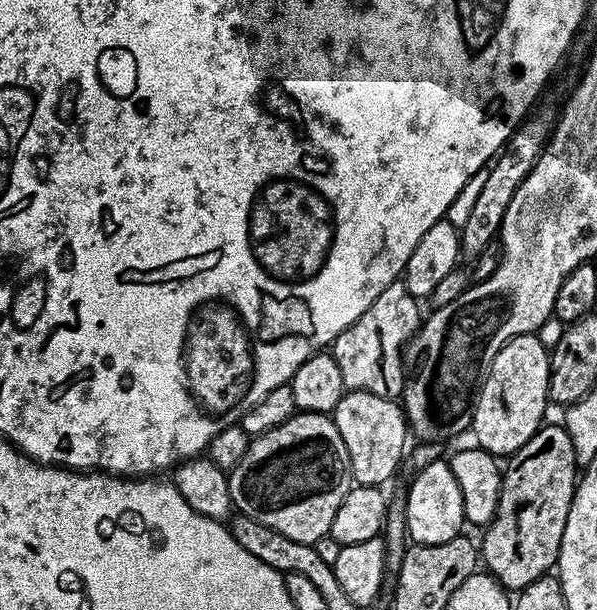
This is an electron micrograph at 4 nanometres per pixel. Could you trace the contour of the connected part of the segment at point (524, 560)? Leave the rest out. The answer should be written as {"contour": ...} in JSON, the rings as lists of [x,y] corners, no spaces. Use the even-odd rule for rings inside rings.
{"contour":[[[542,425],[536,430],[508,459],[509,467],[504,467],[501,476],[501,495],[495,516],[484,527],[485,539],[480,539],[479,554],[483,559],[483,566],[492,574],[506,591],[520,592],[535,580],[546,577],[556,567],[559,548],[563,540],[563,528],[567,524],[567,512],[571,508],[575,483],[579,478],[577,457],[571,444],[571,436],[564,425]]]}

